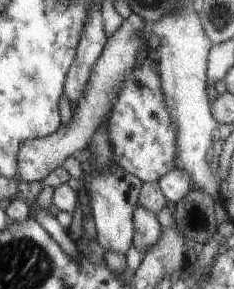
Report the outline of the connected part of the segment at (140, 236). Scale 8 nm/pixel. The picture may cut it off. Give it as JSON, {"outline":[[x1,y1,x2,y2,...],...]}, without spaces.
{"outline":[[138,202,132,212,132,245,141,253,152,247,162,233,163,226,157,221,156,214,143,208]]}

